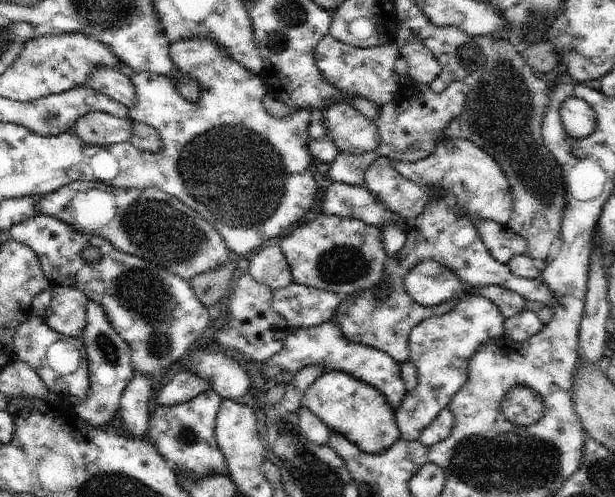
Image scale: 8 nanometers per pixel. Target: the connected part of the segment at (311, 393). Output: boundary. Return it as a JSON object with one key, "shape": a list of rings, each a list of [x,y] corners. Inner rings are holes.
{"shape":[[[332,370],[319,376],[304,393],[300,405],[366,454],[387,451],[401,437],[395,413],[386,397],[376,387],[342,371]]]}

